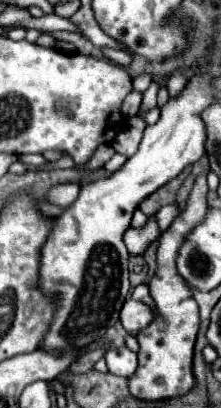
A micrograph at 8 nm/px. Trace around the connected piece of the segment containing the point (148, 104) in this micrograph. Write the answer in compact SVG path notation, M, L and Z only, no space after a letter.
M154 80L152 84L150 84L150 88L144 92L144 100L142 100L142 110L146 110L146 108L154 108L156 106L156 96L158 96L158 90L160 90L160 84Z

